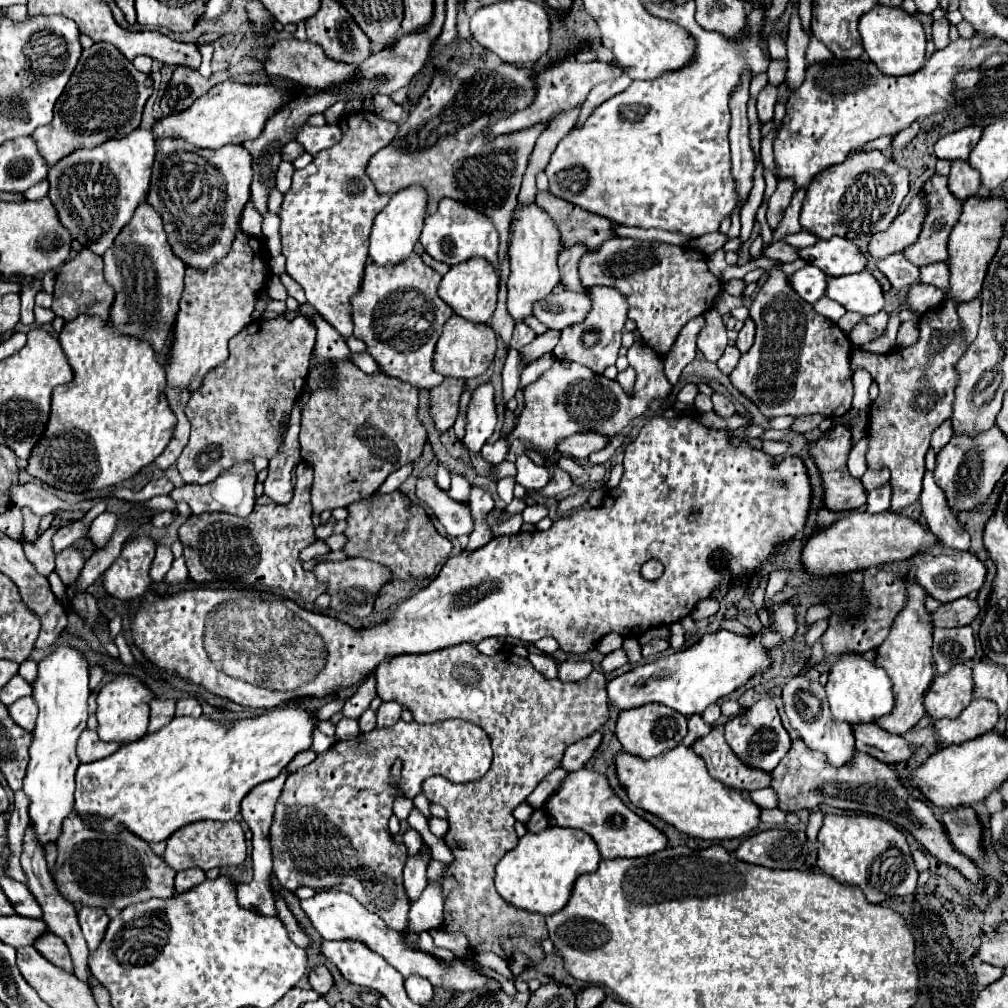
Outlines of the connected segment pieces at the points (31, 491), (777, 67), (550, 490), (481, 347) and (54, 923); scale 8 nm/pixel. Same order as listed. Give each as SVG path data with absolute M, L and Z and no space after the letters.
M36 483L12 485L10 491L8 491L8 497L10 497L12 505L30 507L40 517L64 507L64 501L60 501L56 495L48 493L44 487L40 487Z
M774 59L774 61L768 65L768 83L778 87L778 85L784 81L786 67L788 67L788 63L780 63L780 61L776 61L776 59Z
M552 465L552 469L554 469L554 475L552 475L550 483L544 489L540 489L540 493L548 493L548 497L556 497L556 495L572 489L570 475L566 471L562 471L558 465Z
M452 315L444 325L444 331L436 343L432 367L444 377L474 379L490 367L494 353L496 353L496 335L490 325L476 325L462 319L460 315Z
M32 825L28 827L26 837L24 837L24 851L22 851L22 859L20 859L20 861L22 861L22 869L24 869L26 877L28 877L28 883L26 883L26 885L28 885L28 889L32 891L32 895L36 897L38 905L40 905L42 911L44 911L44 917L42 917L42 919L44 919L48 931L52 931L54 935L58 935L58 937L64 939L64 943L66 943L68 949L70 949L72 961L74 961L74 975L76 975L78 979L82 979L82 981L88 983L88 955L90 955L90 951L88 951L86 941L84 941L84 937L82 937L82 931L80 931L80 925L78 925L78 917L76 917L76 909L74 909L74 905L72 905L70 901L66 901L66 899L62 897L62 893L58 891L54 879L50 877L48 867L46 867L44 851L42 851L40 845L36 845L36 837L34 837L34 831L32 831Z

